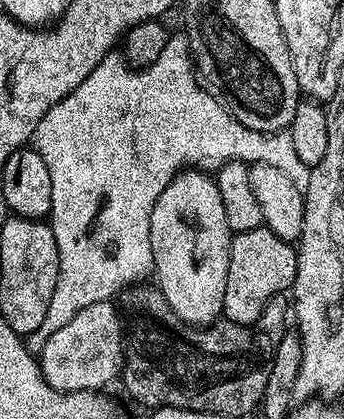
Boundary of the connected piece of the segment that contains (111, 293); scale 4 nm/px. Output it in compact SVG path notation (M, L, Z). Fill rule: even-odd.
M182 34L171 35L160 58L146 68L132 67L122 54L105 56L68 98L56 102L56 106L40 118L32 147L40 154L44 166L48 166L48 175L52 177L48 223L58 251L58 281L56 290L52 290L48 315L24 340L26 349L35 354L41 353L44 342L52 338L60 326L72 322L84 306L113 301L122 289L141 285L145 281L142 279L153 273L152 206L156 206L156 198L164 194L168 182L183 170L214 174L230 160L242 160L248 165L267 164L284 170L284 174L303 190L308 186L311 170L300 162L289 131L261 132L244 126L204 87L190 55L190 41Z

